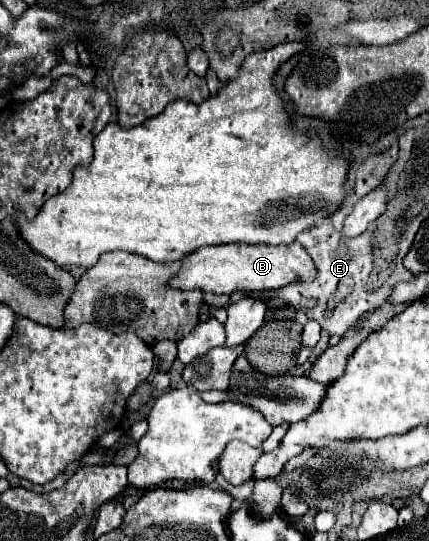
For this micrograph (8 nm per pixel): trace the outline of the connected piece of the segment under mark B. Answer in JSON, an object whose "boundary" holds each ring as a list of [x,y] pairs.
{"boundary":[[[299,242],[287,244],[287,246],[251,246],[251,244],[223,244],[223,246],[203,246],[197,252],[189,254],[181,262],[181,270],[171,278],[171,286],[183,288],[183,290],[203,290],[203,292],[213,292],[213,294],[233,294],[237,290],[241,292],[261,292],[261,290],[277,290],[283,288],[291,282],[311,282],[317,276],[317,268],[311,260],[311,256],[305,252],[305,248]]]}

